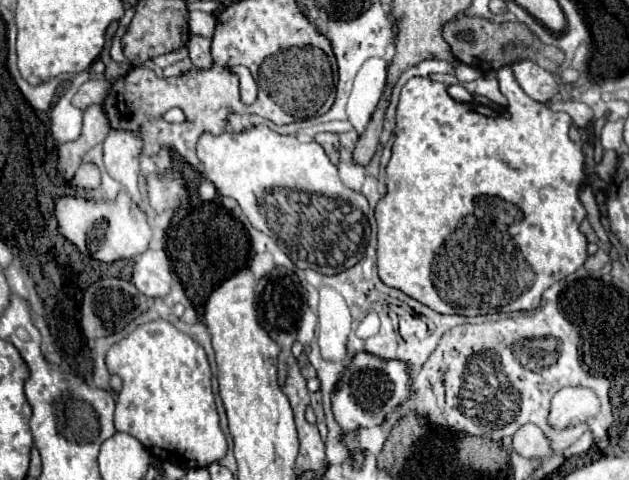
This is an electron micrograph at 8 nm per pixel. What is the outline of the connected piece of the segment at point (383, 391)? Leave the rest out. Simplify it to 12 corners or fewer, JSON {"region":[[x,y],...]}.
{"region":[[354,355],[332,389],[340,429],[380,425],[412,395],[400,359]]}

